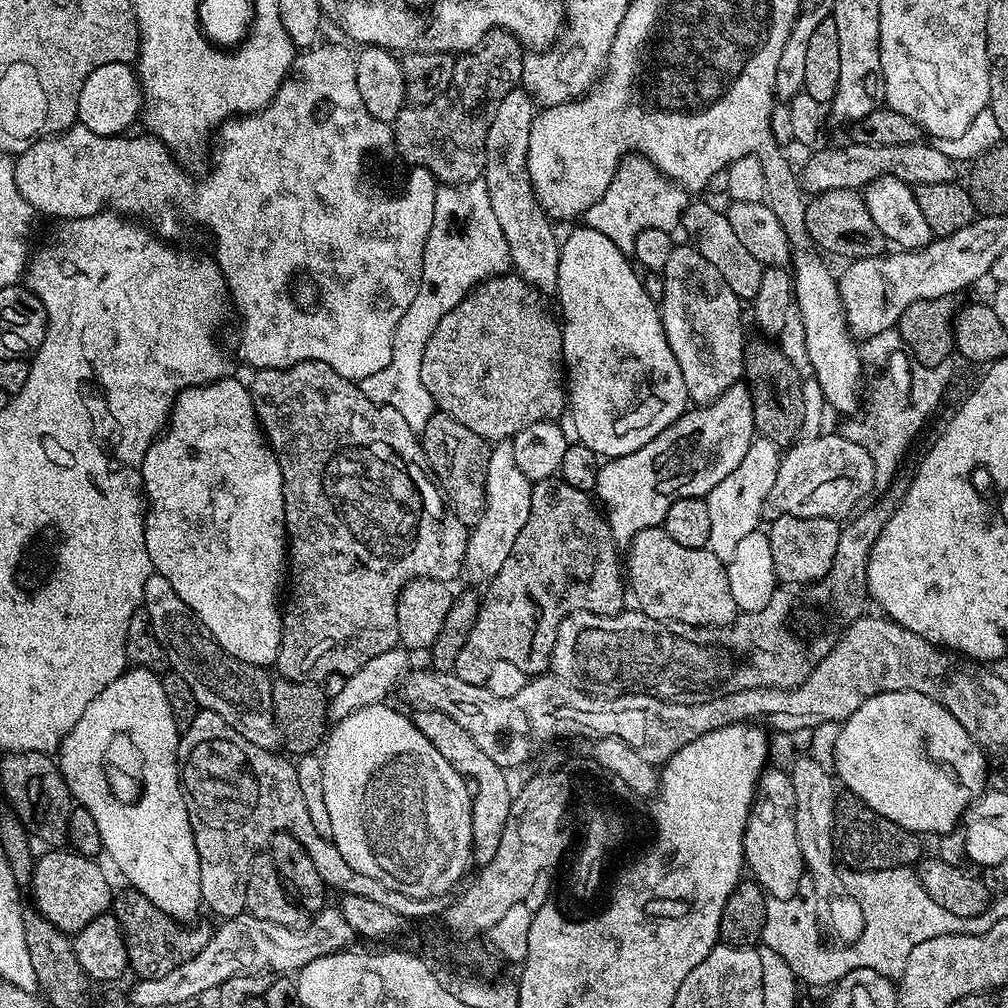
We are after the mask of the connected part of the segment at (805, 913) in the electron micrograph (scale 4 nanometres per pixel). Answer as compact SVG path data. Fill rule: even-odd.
M912 868L866 872L856 879L860 880L853 882L851 891L864 912L864 929L849 948L827 948L820 944L816 912L808 908L804 894L797 894L791 900L769 898L766 902L766 922L762 926L760 940L763 947L774 950L782 957L797 981L831 986L855 968L878 970L883 976L898 978L904 973L910 950L918 946L918 942L938 938L942 934L985 932L992 921L986 914L963 920L950 914L950 910L942 910L942 906L926 894Z

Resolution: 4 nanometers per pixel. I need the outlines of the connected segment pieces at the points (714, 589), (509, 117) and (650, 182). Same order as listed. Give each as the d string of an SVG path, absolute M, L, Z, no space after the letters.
M661 526L639 532L626 551L627 587L636 595L639 611L650 618L701 626L723 626L736 619L738 609L730 594L727 567L708 547L682 546Z
M520 86L513 88L506 98L502 98L502 102L498 102L498 110L494 110L494 122L490 122L490 130L486 130L486 162L482 179L490 194L490 206L494 209L509 246L511 267L537 291L550 294L557 286L561 241L558 236L556 240L553 221L542 210L530 182L530 126L537 111L536 100Z
M637 152L628 153L621 157L606 194L602 194L602 198L598 198L594 206L590 206L586 213L586 224L587 227L606 234L610 242L618 245L621 252L628 254L635 248L636 239L642 230L657 228L672 232L679 229L689 203L689 193L669 180L663 172L659 172L647 156Z

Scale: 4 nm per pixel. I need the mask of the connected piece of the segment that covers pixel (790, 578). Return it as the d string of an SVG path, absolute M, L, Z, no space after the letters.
M777 516L767 529L770 550L774 554L777 581L784 586L807 586L821 580L834 562L838 550L841 525L830 518L798 518Z

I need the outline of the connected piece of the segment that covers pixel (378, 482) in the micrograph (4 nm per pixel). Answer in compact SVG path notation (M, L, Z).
M307 360L307 361L306 361L306 362L298 362L298 363L297 363L297 364L295 364L295 365L294 365L294 366L290 366L290 367L289 367L289 368L261 368L261 369L259 369L259 371L257 371L257 372L256 372L256 373L255 373L255 375L253 375L253 376L256 376L256 377L254 377L254 378L253 378L253 380L250 380L250 391L251 391L251 393L252 393L252 401L253 401L253 402L254 402L254 410L255 410L255 411L256 411L256 421L257 421L257 422L259 422L259 424L260 424L260 428L261 428L261 429L262 429L262 430L263 430L263 432L264 432L264 439L265 439L265 440L267 440L267 441L268 441L268 445L270 445L270 447L271 447L271 448L272 448L272 452L273 452L273 453L274 453L274 455L275 455L275 456L276 456L276 457L277 457L277 458L278 458L278 466L279 466L279 467L280 467L280 469L281 469L281 470L282 470L282 494L283 494L283 495L284 495L284 531L285 531L285 533L286 533L286 568L287 568L287 571L288 571L288 572L289 572L289 573L290 573L290 580L291 580L291 576L292 576L292 597L290 597L290 598L289 598L289 600L288 600L288 597L287 597L287 600L286 600L286 603L285 603L285 604L284 604L284 605L283 605L283 608L282 608L282 627L281 627L281 630L280 630L280 649L279 649L279 650L278 650L278 654L277 654L277 655L276 655L276 662L275 662L275 665L274 665L274 668L275 668L275 671L276 671L276 670L278 670L278 671L280 671L280 672L277 672L277 673L279 673L279 675L280 675L280 676L281 676L281 677L283 677L283 679L285 679L285 680L293 680L293 681L294 681L294 682L306 682L306 683L307 683L307 684L320 684L320 683L321 683L321 682L324 682L324 679L326 679L326 678L327 678L327 676L337 676L337 678L343 678L343 677L346 677L346 676L351 676L351 675L352 675L352 673L354 673L354 672L356 672L356 671L357 671L357 670L359 670L359 669L360 669L360 668L361 668L361 667L362 667L362 666L366 666L366 662L370 662L370 658L378 658L378 654L386 654L386 650L390 650L390 649L391 649L391 648L395 648L395 647L397 647L397 645L399 645L399 644L400 644L400 635L399 635L399 634L398 634L398 618L397 618L397 617L396 617L396 607L397 607L397 606L398 606L398 598L399 598L399 597L400 597L400 592L401 592L401 591L402 591L402 590L403 590L403 588L404 588L404 587L406 587L406 586L407 586L407 584L408 584L408 583L409 583L409 582L411 582L411 581L412 581L412 580L417 580L417 579L418 579L418 578L434 578L434 579L435 579L435 580L443 580L443 581L445 581L445 582L452 582L452 579L454 579L454 578L455 578L455 576L456 576L456 575L458 575L458 574L459 574L459 572L462 572L462 569L463 569L463 568L464 568L464 555L465 555L465 554L466 554L466 546L467 546L467 545L468 545L468 533L469 533L469 529L468 529L468 528L467 528L467 527L466 527L466 525L465 525L465 524L463 524L463 523L462 523L462 522L458 522L458 518L454 518L454 514L453 514L453 513L452 513L452 511L451 511L451 510L449 510L449 508L448 508L448 505L447 505L447 503L446 503L446 501L445 501L445 498L444 498L444 493L443 493L443 492L441 492L441 491L440 491L440 489L439 489L439 487L438 487L438 485L437 485L437 483L436 483L436 481L435 481L435 479L433 479L433 477L432 477L432 476L431 476L431 475L430 475L430 472L429 472L429 469L428 469L428 468L427 468L427 467L425 467L425 465L424 465L424 464L423 464L423 463L422 463L422 461L423 461L423 460L424 460L424 452L423 452L423 450L421 450L421 448L420 448L420 442L419 442L419 439L418 439L418 433L416 433L416 432L415 432L415 431L414 431L414 430L410 430L410 426L406 426L406 418L402 418L402 414L398 414L398 410L394 410L394 409L393 409L393 408L392 408L392 407L391 407L391 406L389 406L389 405L388 405L388 404L375 404L375 403L374 403L374 402L373 402L373 401L372 401L372 400L371 400L371 399L370 399L370 398L366 398L366 394L362 394L362 390L361 390L361 389L360 389L360 385L359 385L359 383L356 383L356 382L353 382L353 381L350 381L350 380L347 380L347 379L346 379L346 378L342 378L342 374L338 374L338 373L337 373L337 372L335 372L335 371L334 371L334 369L333 369L333 368L331 368L331 367L330 367L330 366L326 366L326 362L318 362L318 361L317 361L317 360Z

